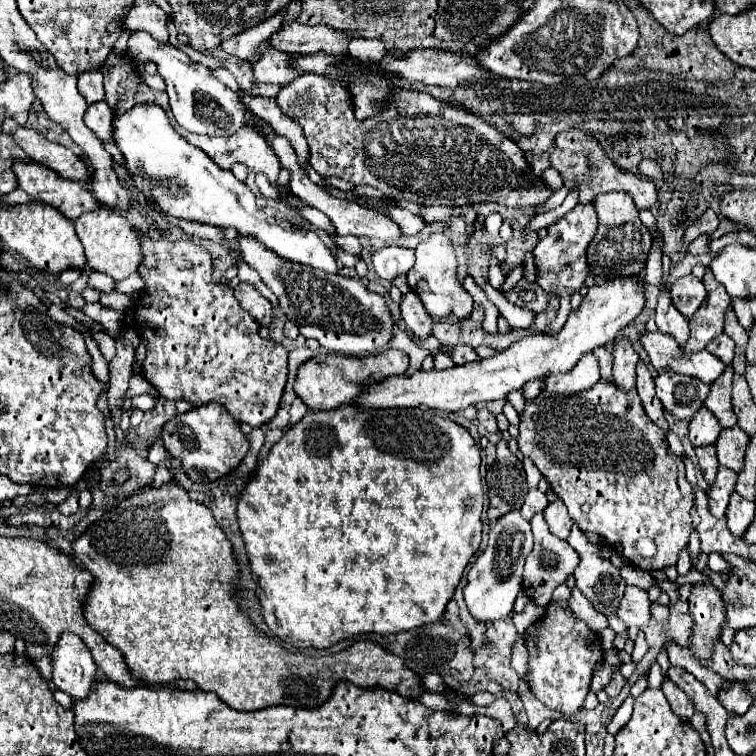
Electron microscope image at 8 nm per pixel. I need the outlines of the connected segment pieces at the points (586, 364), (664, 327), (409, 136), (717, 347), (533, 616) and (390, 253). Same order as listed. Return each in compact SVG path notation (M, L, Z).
M587 354L583 356L583 360L579 360L579 364L575 364L571 372L563 376L549 376L545 380L541 394L569 396L569 394L583 392L585 388L591 388L597 382L599 382L599 362L593 354Z
M661 288L659 302L655 308L655 322L657 322L659 332L673 336L681 346L687 342L687 338L689 338L687 318L683 318L683 314L673 306L669 290Z
M303 74L299 80L285 84L277 94L277 104L283 114L297 120L311 150L311 166L321 176L337 176L355 186L373 186L385 196L395 200L411 200L423 206L463 206L479 202L495 202L501 206L531 208L545 202L551 192L545 188L539 176L529 168L521 148L479 116L459 108L451 102L439 100L427 92L395 90L387 96L387 106L379 114L357 120L353 108L353 94L349 84L315 74Z
M721 334L721 336L717 336L715 340L711 340L707 344L707 352L715 354L717 358L721 358L725 364L731 364L733 348L735 348L735 344L733 344L733 340L727 334Z
M531 600L531 602L525 606L525 610L523 610L521 614L513 614L513 626L517 628L519 634L523 634L535 620L539 620L541 612L543 612L543 610Z
M383 246L375 252L371 252L369 262L373 264L379 278L391 282L413 266L415 250L407 250L407 248L399 248L399 246Z

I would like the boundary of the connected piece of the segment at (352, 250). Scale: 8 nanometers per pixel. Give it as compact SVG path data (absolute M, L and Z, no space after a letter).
M337 236L337 244L343 248L343 250L347 250L349 254L353 254L353 256L357 256L357 258L361 258L361 254L363 254L363 246L361 246L361 242L359 242L359 238L357 236Z

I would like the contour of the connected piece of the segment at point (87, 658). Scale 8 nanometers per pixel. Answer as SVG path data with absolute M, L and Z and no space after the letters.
M63 632L51 652L51 680L71 698L85 698L95 682L95 662L83 640Z

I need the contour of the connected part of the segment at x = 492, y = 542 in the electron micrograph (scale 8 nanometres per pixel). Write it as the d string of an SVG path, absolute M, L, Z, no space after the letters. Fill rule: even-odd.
M519 510L509 512L507 516L503 516L499 522L491 526L487 548L479 554L473 568L469 570L467 586L463 588L467 608L477 622L491 624L491 622L507 618L513 612L515 598L521 590L523 564L531 548L533 548L531 526L527 520L519 516Z

